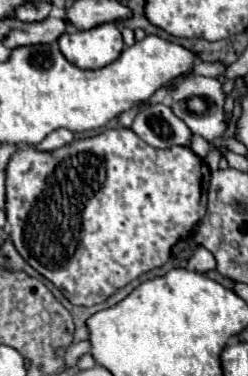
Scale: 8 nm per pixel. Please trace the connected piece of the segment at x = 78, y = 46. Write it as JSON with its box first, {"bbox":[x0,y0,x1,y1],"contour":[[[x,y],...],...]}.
{"bbox":[57,23,125,67],"contour":[[[103,23],[87,31],[65,31],[57,43],[61,53],[77,67],[105,67],[125,47],[115,23]]]}

